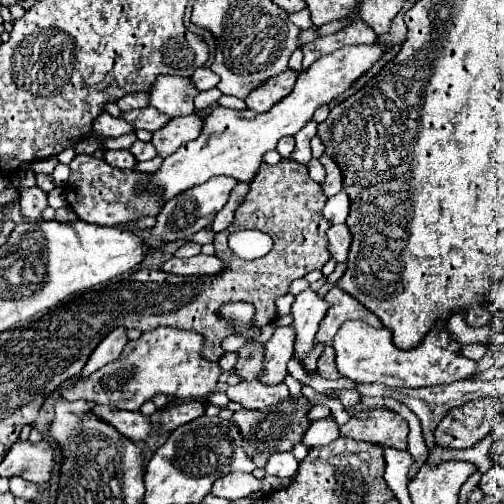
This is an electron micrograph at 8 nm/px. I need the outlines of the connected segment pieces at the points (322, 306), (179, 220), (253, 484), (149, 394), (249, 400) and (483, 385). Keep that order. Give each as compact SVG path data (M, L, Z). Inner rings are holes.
M310 287L304 289L292 303L292 315L294 315L294 323L292 327L296 329L296 353L298 353L298 361L302 363L302 359L308 355L308 351L314 345L314 335L318 331L320 321L324 319L328 311L328 303L318 297L316 291L312 291Z
M220 175L216 179L208 179L208 183L202 183L202 187L190 187L188 191L184 191L184 195L176 195L176 199L170 199L162 211L158 213L158 221L154 225L154 229L150 231L150 237L160 239L164 243L170 241L178 241L178 239L186 239L192 233L200 231L202 227L210 225L216 217L216 213L226 205L230 191L236 187L236 179L230 179L226 175Z
M228 473L220 479L216 479L214 487L212 487L212 495L216 497L224 497L224 499L240 499L240 497L248 497L252 491L263 490L266 493L287 487L291 480L281 479L271 475L266 475L263 479L256 479L250 473Z
M158 327L154 331L142 333L140 339L130 341L114 363L108 363L104 369L98 369L92 375L80 381L76 379L68 387L62 387L60 395L66 401L84 399L90 403L114 405L126 411L138 411L140 405L152 399L156 393L180 399L204 399L210 393L214 393L222 371L218 363L200 357L202 345L204 345L202 335L194 331Z
M237 375L231 376L227 383L226 395L230 401L240 403L244 409L264 409L288 397L288 387L284 383L276 387L262 385L260 381L242 381ZM238 384L238 385L236 385Z
M460 381L460 383L452 383L452 385L440 385L440 387L424 387L424 389L398 389L398 387L386 387L386 385L370 385L370 383L360 383L356 387L356 391L360 395L376 395L376 397L394 397L396 401L404 403L406 407L410 407L420 423L422 423L422 433L426 439L428 449L434 447L434 427L438 425L438 421L454 407L464 405L466 401L472 399L480 399L480 397L490 397L490 395L500 395L500 381Z

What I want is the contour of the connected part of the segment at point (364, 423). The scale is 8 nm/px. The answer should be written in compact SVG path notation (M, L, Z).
M364 409L354 411L348 423L340 427L340 433L356 441L406 451L408 423L398 413L388 409Z

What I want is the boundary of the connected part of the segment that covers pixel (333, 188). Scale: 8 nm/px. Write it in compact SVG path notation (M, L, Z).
M322 155L320 157L320 163L324 165L326 169L326 181L322 183L322 191L330 197L330 195L336 195L340 189L342 189L342 173L340 173L340 167L336 165L336 161L330 159L330 155Z

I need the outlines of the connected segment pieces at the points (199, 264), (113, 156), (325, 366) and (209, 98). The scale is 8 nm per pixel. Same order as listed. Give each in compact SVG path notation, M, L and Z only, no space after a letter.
M196 255L190 259L172 257L162 265L162 269L174 275L218 275L220 271L224 271L224 263L218 257L208 255Z
M106 151L104 161L118 169L134 169L136 167L136 159L132 157L130 151Z
M330 345L324 347L320 359L318 359L318 375L324 379L340 379L342 375L336 371L336 363L334 363L334 351Z
M212 88L207 91L202 91L196 95L194 99L194 105L196 109L208 109L212 103L216 103L222 96L222 93L218 89Z

